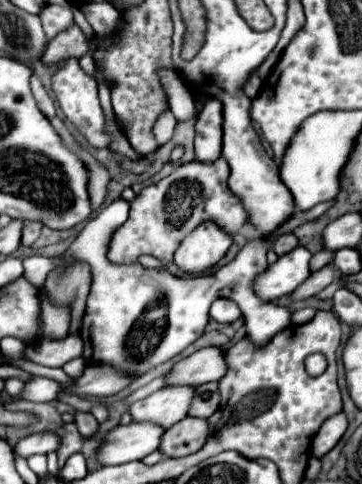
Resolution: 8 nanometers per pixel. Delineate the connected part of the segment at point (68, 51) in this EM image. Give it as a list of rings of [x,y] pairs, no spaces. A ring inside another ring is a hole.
[[[72,25],[68,31],[60,33],[54,41],[50,41],[48,51],[46,51],[42,61],[52,65],[52,63],[58,63],[66,57],[82,57],[88,51],[88,47],[90,45],[88,45],[84,33],[80,31],[80,27]]]

